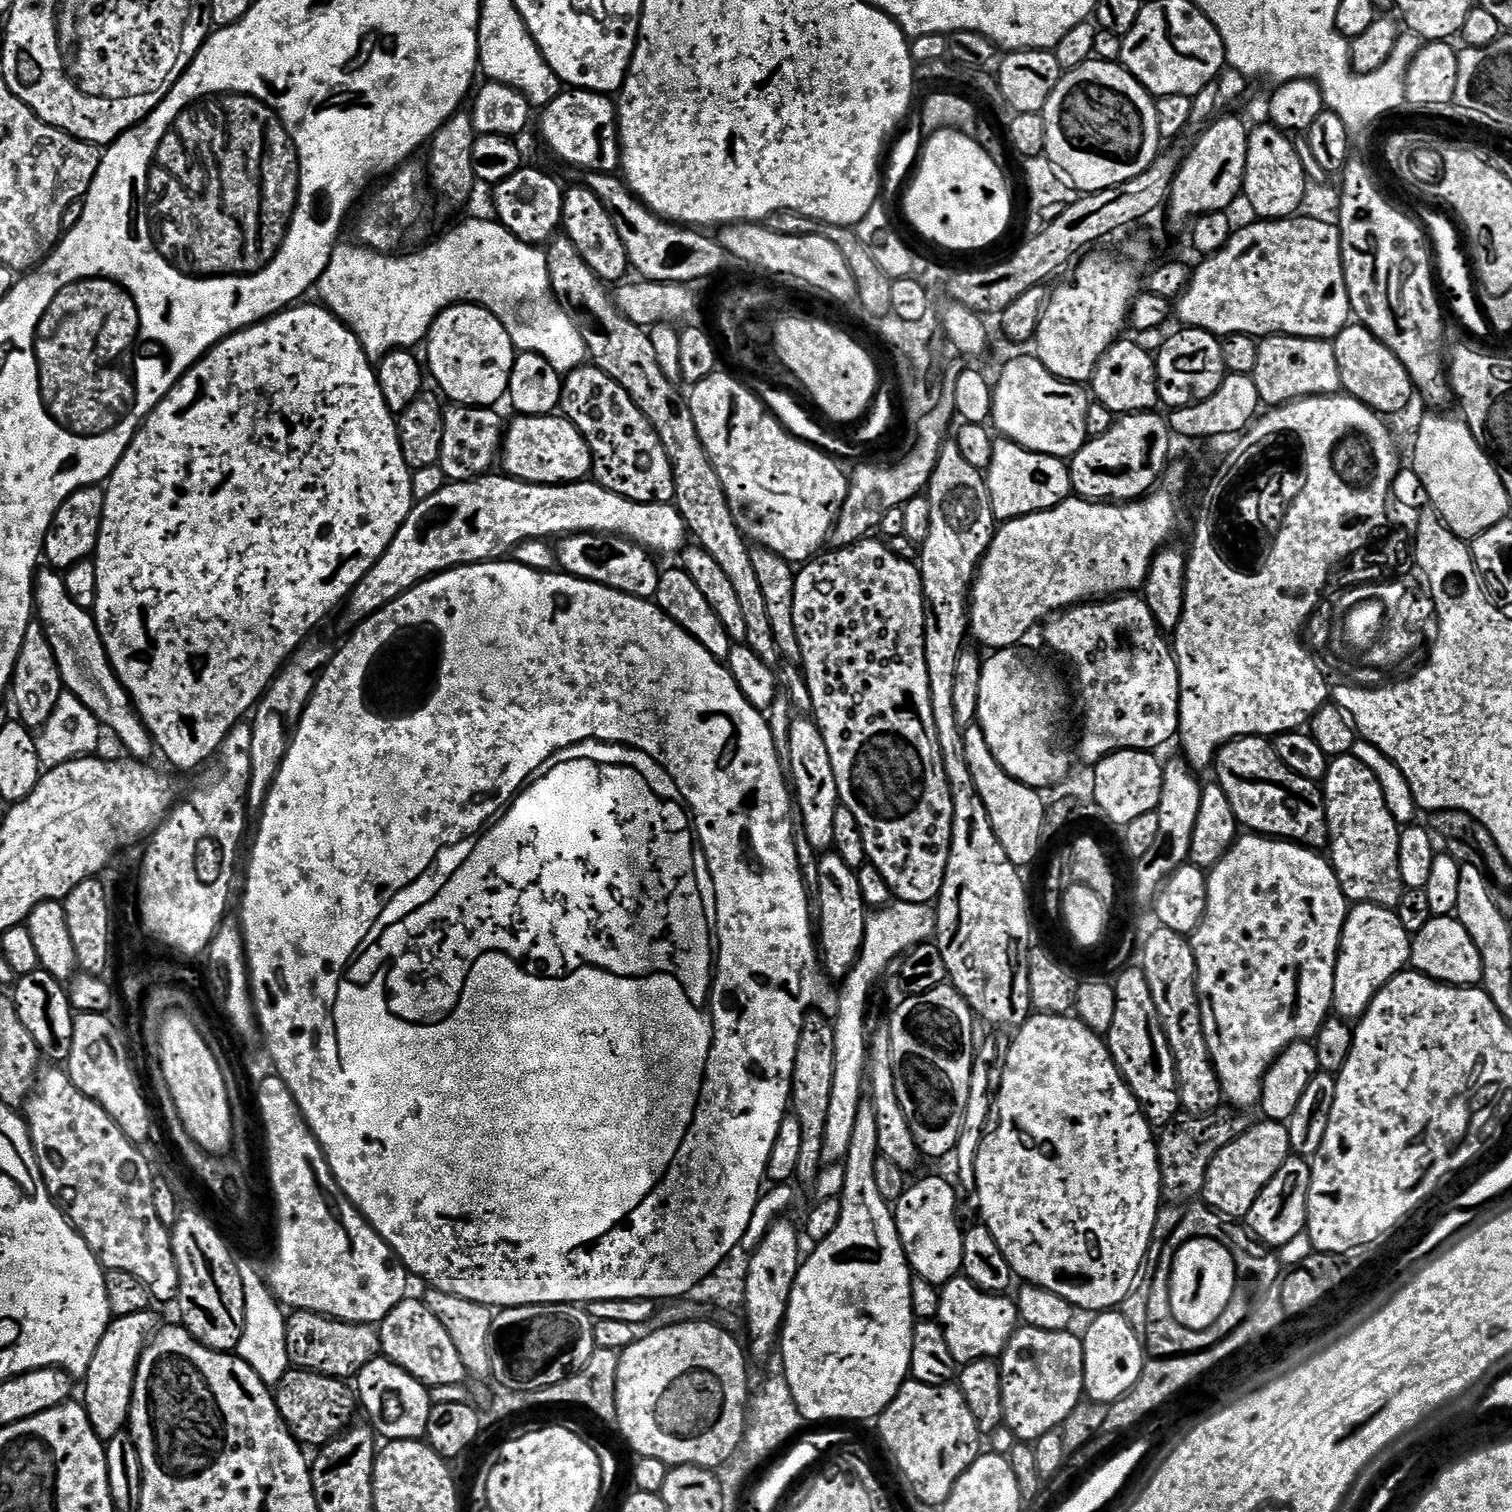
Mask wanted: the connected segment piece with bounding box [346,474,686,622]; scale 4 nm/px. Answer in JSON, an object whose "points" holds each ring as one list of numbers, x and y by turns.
{"points":[[489,474,476,480,448,482,438,494,431,495,425,501,415,501,406,522,390,542,386,554,358,582,346,601,348,616,355,622,363,622,390,602,397,600,403,592,409,592,429,576,437,576,449,568,458,568,461,564,482,564,490,560,499,560,512,554,519,544,527,540,547,541,550,536,563,538,578,532,599,532,606,536,623,536,641,544,653,554,659,552,683,553,686,548,686,529,679,510,672,504,639,504,622,498,606,490,595,482,569,484,531,484,525,480,516,481,507,474]]}

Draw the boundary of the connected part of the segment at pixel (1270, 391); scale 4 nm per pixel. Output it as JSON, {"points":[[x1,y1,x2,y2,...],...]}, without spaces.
{"points":[[1301,336,1263,337,1258,343,1258,366,1254,366,1251,377,1264,406,1289,404,1307,396,1335,396,1341,391,1338,358,1334,358,1332,343]]}

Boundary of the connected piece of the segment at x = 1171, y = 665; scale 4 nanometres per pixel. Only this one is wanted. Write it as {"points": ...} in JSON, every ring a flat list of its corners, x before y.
{"points":[[1121,594,1115,598,1105,598,1099,602,1089,602,1087,604,1077,604,1075,608,1067,609,1055,618,1047,621,1043,629,1044,640,1060,656,1065,656,1070,663,1076,667,1076,676,1080,679,1080,692,1084,695,1084,733,1080,736,1080,748,1078,744,1078,756,1085,760,1089,766,1095,766,1101,760,1105,760,1110,754,1115,752,1147,752,1157,750,1163,744,1168,744,1177,739,1180,730,1180,675,1178,674,1178,662,1173,645,1156,618,1148,601,1140,594]]}

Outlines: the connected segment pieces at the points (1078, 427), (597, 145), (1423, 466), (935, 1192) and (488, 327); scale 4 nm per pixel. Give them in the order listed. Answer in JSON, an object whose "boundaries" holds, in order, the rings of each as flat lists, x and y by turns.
{"boundaries":[[[1035,355,1020,356,1000,372,992,393,992,419,995,431,1031,452,1071,458,1088,443,1090,396,1081,385,1058,378,1042,366]],[[564,90,554,102,547,105,541,113,540,128,542,136,549,148,560,160,573,164,576,168,584,168,589,172,615,173,622,164,620,151,620,125,618,123,618,108,611,95,603,92,585,92,583,90]],[[1428,416,1420,424,1416,432,1416,445,1412,448,1411,471,1415,479,1420,480,1424,492,1428,495,1431,507,1438,513,1441,520,1454,535,1461,538,1475,538,1490,530,1498,522,1509,519,1508,500,1510,493,1502,486,1502,478,1498,474,1491,456,1474,438,1463,419,1452,416]],[[928,1176,925,1180,909,1183,902,1198,895,1201,894,1215,900,1241,913,1273,937,1286,943,1286,963,1269,963,1240,965,1229,960,1228,956,1217,957,1189,940,1176]],[[453,304,445,312,436,317,432,328,428,332,426,349,428,360,426,368,436,379,436,384,449,397,453,404,471,404,473,406,496,406,508,395,508,383,512,367,516,361,518,350,512,344,512,336,506,330,504,323,489,310,479,304]]]}

